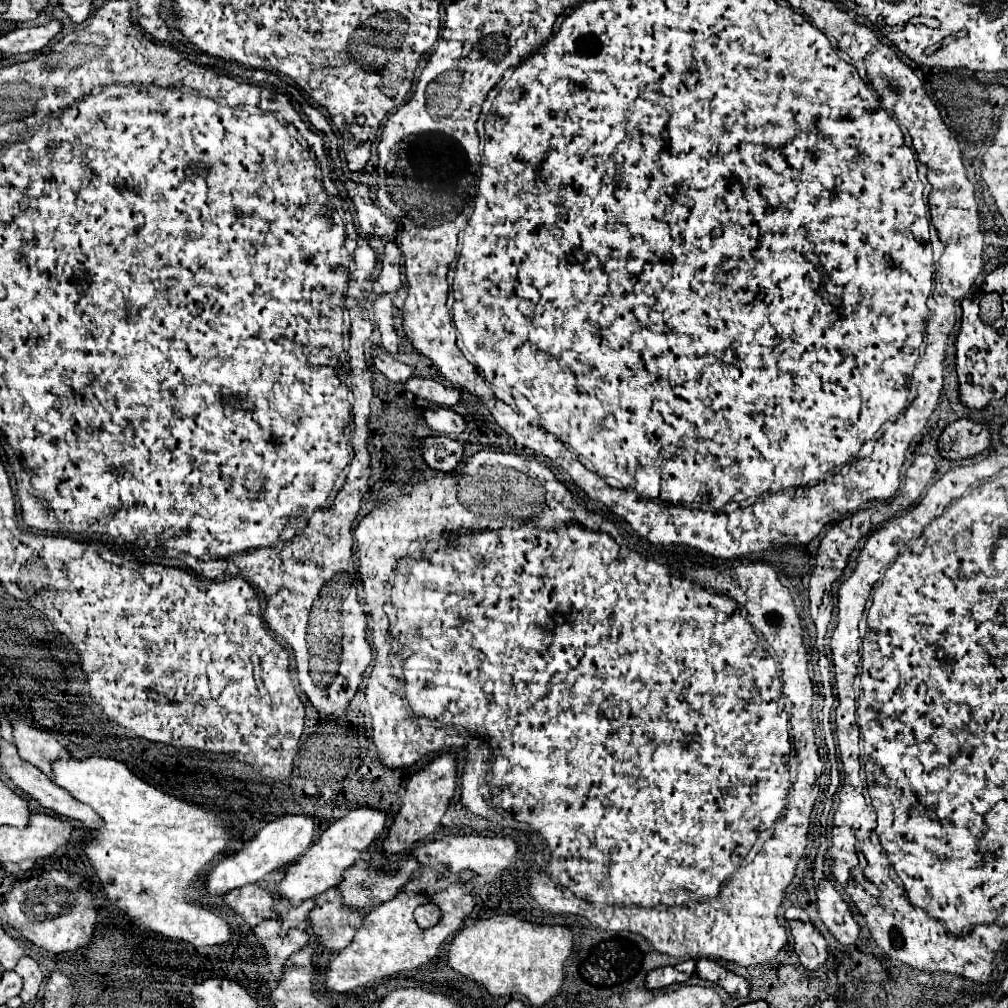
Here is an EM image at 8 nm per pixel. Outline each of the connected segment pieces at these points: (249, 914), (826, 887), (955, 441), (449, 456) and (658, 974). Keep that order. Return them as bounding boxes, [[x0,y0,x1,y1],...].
[[224,884,276,926],[814,864,860,944],[938,418,990,458],[422,434,464,472],[646,960,696,990]]

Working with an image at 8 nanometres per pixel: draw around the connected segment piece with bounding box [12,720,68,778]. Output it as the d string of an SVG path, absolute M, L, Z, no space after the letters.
M14 720L12 726L14 726L14 738L20 756L32 762L36 768L40 768L48 778L52 778L52 762L62 756L68 758L66 748L46 730L34 728L20 720Z

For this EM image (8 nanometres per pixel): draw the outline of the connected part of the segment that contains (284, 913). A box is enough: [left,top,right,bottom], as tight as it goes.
[280,898,316,930]

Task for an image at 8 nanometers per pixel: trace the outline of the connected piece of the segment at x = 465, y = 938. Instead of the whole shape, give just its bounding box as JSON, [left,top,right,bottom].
[448,914,572,1006]

